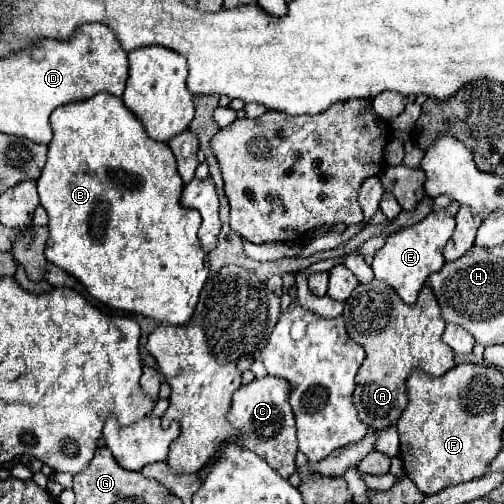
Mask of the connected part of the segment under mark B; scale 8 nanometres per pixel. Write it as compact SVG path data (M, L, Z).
M100 92L88 100L78 100L78 102L70 102L64 106L58 106L52 116L50 116L50 124L54 130L54 138L48 146L48 162L42 170L42 176L38 178L38 194L40 194L40 204L44 206L44 210L50 216L48 228L50 228L50 238L46 244L46 258L48 262L56 264L58 268L62 268L64 272L72 274L74 278L78 278L86 290L102 304L114 308L114 310L124 310L124 312L138 312L142 316L154 318L158 322L164 324L174 324L174 326L184 326L192 312L194 306L198 302L198 294L208 278L208 254L202 250L200 242L198 242L198 228L200 228L200 214L198 210L190 210L180 206L180 196L182 196L182 188L184 182L176 170L176 158L170 150L170 146L166 142L154 142L142 122L124 106L120 96L108 94L108 92Z

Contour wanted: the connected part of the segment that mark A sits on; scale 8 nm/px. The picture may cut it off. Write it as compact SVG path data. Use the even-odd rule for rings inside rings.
M384 282L358 284L344 304L344 320L348 336L366 350L366 360L356 374L354 404L360 420L372 430L382 430L398 422L408 404L406 380L412 370L442 376L454 368L454 352L442 342L446 322L430 286L420 290L414 304L404 304L396 290Z

